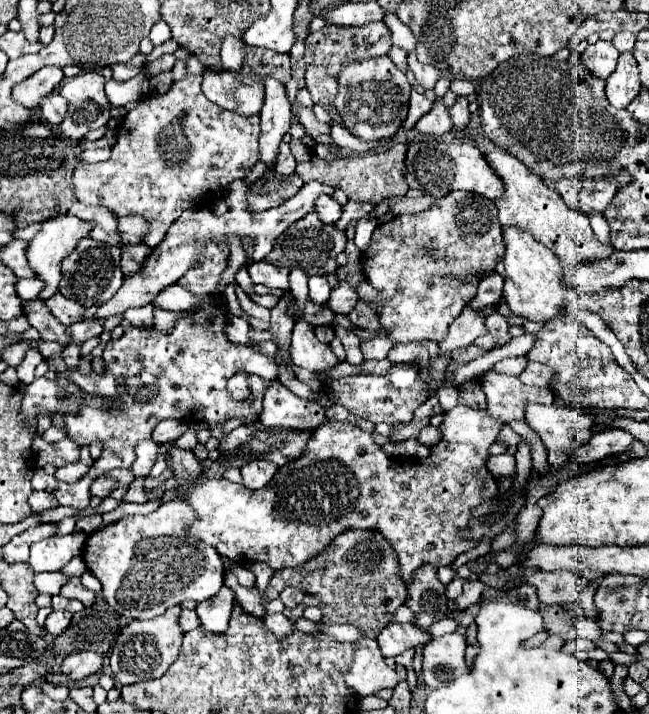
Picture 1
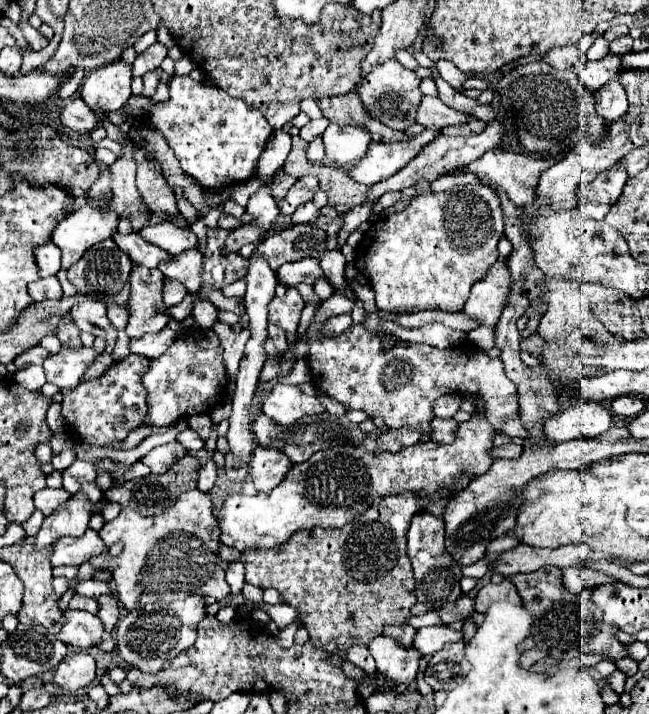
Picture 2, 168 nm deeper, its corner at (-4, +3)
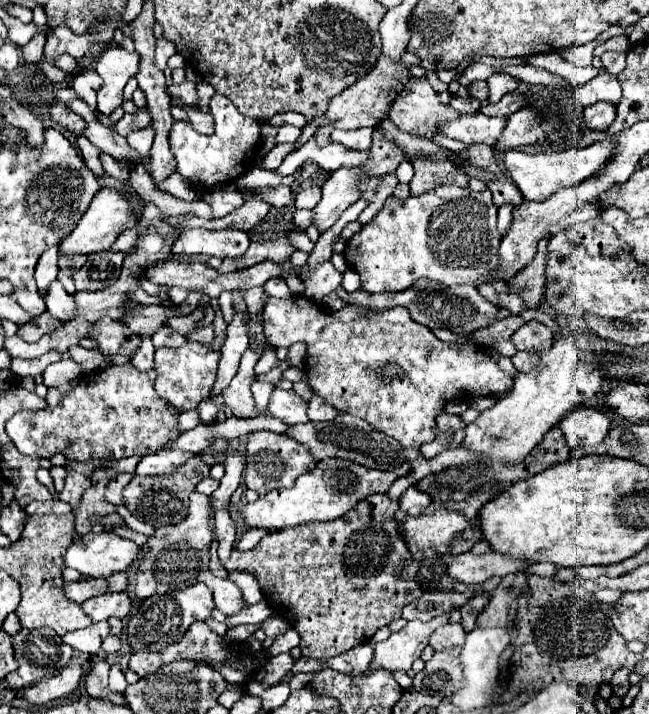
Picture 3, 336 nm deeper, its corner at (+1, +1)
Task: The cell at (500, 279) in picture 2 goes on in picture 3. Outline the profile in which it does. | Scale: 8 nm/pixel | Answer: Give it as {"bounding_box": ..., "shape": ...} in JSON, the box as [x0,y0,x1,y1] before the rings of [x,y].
{"bounding_box":[497,189,577,281],"shape":[[[561,189],[553,197],[549,197],[547,201],[541,201],[541,203],[523,201],[517,209],[513,209],[511,227],[509,227],[507,235],[503,237],[501,249],[499,249],[501,263],[499,263],[497,271],[501,271],[503,277],[497,277],[497,281],[509,281],[511,277],[515,277],[519,273],[519,269],[523,269],[525,265],[529,265],[533,261],[533,257],[537,253],[537,243],[543,237],[551,237],[551,235],[555,235],[561,229],[571,225],[571,213],[577,207],[577,201],[575,201],[571,191],[573,189]]]}

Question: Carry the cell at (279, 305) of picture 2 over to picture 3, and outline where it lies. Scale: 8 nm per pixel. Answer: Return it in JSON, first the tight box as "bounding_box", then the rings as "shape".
{"bounding_box":[263,295,513,449],"shape":[[[291,295],[285,299],[269,297],[263,313],[263,329],[271,347],[285,347],[297,341],[307,345],[305,373],[315,395],[323,397],[325,403],[341,413],[365,419],[381,433],[397,439],[403,447],[419,449],[423,443],[431,443],[435,439],[435,417],[449,401],[481,395],[499,397],[513,387],[513,379],[491,361],[483,347],[473,343],[443,343],[431,329],[415,323],[409,317],[409,311],[401,307],[371,311],[367,307],[345,305],[339,311],[327,311],[303,295]]]}

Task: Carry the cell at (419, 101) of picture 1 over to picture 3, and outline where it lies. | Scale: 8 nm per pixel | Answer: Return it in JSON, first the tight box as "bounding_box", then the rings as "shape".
{"bounding_box":[441,113,507,147],"shape":[[[483,113],[463,115],[459,119],[445,123],[441,127],[441,133],[451,139],[463,141],[467,145],[485,143],[489,147],[495,147],[497,139],[501,137],[505,129],[505,121],[507,121],[505,117],[487,117]]]}

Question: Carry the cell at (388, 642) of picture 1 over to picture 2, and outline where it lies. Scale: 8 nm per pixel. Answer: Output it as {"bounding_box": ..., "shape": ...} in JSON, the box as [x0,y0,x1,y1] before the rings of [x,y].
{"bounding_box":[414,625,462,655],"shape":[[[442,625],[442,627],[422,627],[414,635],[414,647],[422,655],[434,655],[448,641],[460,641],[460,639],[462,639],[462,631],[454,631],[446,625]]]}

